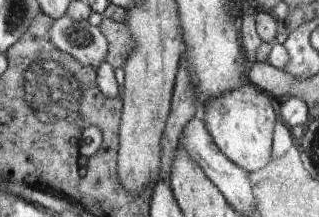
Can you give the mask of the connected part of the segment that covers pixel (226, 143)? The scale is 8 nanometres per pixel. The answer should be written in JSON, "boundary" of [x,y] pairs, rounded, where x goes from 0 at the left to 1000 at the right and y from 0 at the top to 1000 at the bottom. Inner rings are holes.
{"boundary":[[[787,382],[743,406],[690,452],[661,461],[643,493],[639,558],[677,668],[746,770],[774,797],[806,793],[853,733],[853,585],[865,521],[853,456],[809,419]]]}

